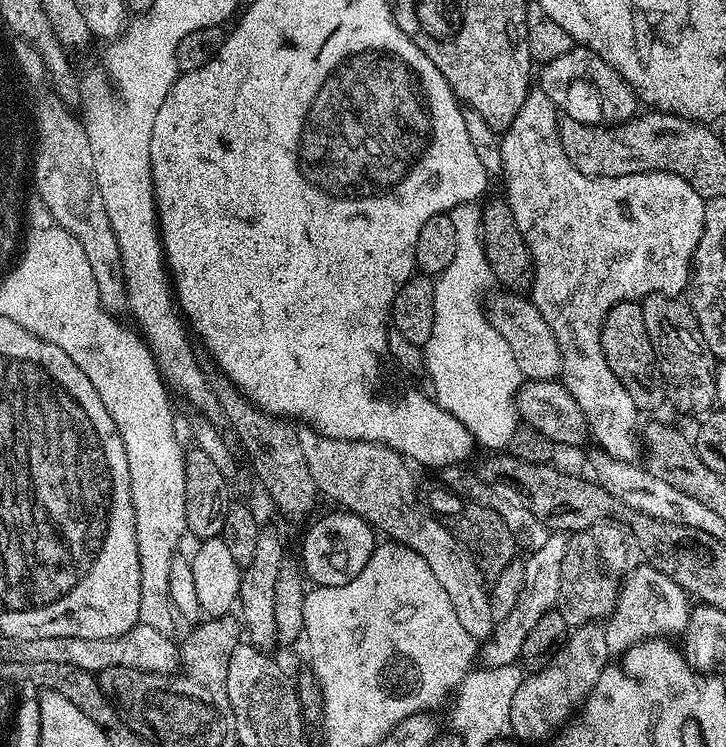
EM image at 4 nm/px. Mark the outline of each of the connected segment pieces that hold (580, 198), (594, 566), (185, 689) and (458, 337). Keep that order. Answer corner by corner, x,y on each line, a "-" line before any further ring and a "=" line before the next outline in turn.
539,90
529,91
526,102
522,102
522,110
518,110
512,125
503,129
500,136
500,153
504,162
503,175
508,176
506,199
514,214
514,222
518,222
518,230
522,230
522,238
532,255
534,282
530,299
532,305
538,310
538,314
542,314
542,318
546,318
546,326
550,326
550,330
558,342
562,383
566,386
566,390
570,390
574,402
578,402
578,406
584,411
591,439
593,441
596,439
600,443
597,444
599,451
606,452
619,460
639,461
642,456
642,440
638,435
638,424
636,428
638,410
634,406
634,398
630,398
630,394
626,394
626,386
622,386
622,382
618,382
618,378
614,378
614,370
610,370
610,366
606,362
606,354
602,354
602,326
606,314
619,300
640,302
644,297
655,292
660,292
664,296
679,297
687,289
688,277
692,274
692,255
696,253
696,247
704,229
705,197
700,196
698,190
694,190
694,186
690,186
690,182
686,182
686,178
678,178
678,174
669,172
639,172
629,176
587,176
582,174
582,170
575,168
570,162
570,158
566,158
566,150
562,150
558,109
554,106
554,102
550,102
550,98
546,98
546,94
=
591,531
574,532
567,537
566,550
562,550
560,565
562,574
555,611
562,614
569,629
580,628
583,624
607,621
620,596
620,584
617,577
600,563
598,546
=
232,616
229,618
208,618
197,623
193,628
196,629
185,638
184,644
182,640
178,648
178,660
182,665
182,672
184,668
185,674
188,675
188,680
178,681
176,692
180,696
200,695
204,700
213,700
216,703
216,712
211,718
205,719
204,724
209,730
212,730
213,720
221,728
234,722
230,698
226,694
226,674
228,673
230,654
240,642
242,626
239,619
=
473,202
455,204
447,213
450,222
454,222
458,250
454,250
450,266
435,277
434,330
430,330
430,338
423,344
422,351
436,404
454,414
454,418
470,430
481,449
504,450
510,442
510,434
518,427
516,393
522,377
510,346
506,346
506,338
502,338
488,320
486,293
494,281
480,237
481,211
481,205

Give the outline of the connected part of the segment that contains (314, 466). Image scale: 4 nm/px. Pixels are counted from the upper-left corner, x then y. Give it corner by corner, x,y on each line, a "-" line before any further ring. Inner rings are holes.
301,427
297,431
298,442
302,446
302,455
306,458
306,466
310,466
310,478
314,478
317,493
321,497
329,496
333,505
339,506
343,511
353,512
361,516
370,527
381,537
389,541
406,546
414,550
425,560
426,566
438,578
442,590
446,590
446,598
450,598
450,606
454,606
454,614
458,614
458,622
470,634
470,638
483,642
491,637
494,621
490,614
490,602
486,581
474,558
464,549
464,545
456,539
453,529
447,523
441,522
424,504
416,493
416,480
412,477
413,469
409,461
400,453
384,444
375,444
365,440
339,440
329,436
319,436
313,428

